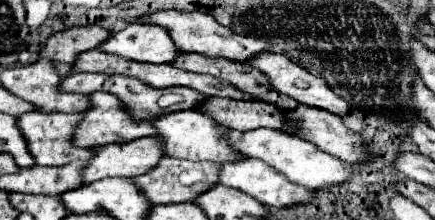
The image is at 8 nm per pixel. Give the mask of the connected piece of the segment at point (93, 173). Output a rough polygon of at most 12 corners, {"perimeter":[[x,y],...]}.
{"perimeter":[[160,139],[94,147],[82,177],[138,177],[166,155]]}

